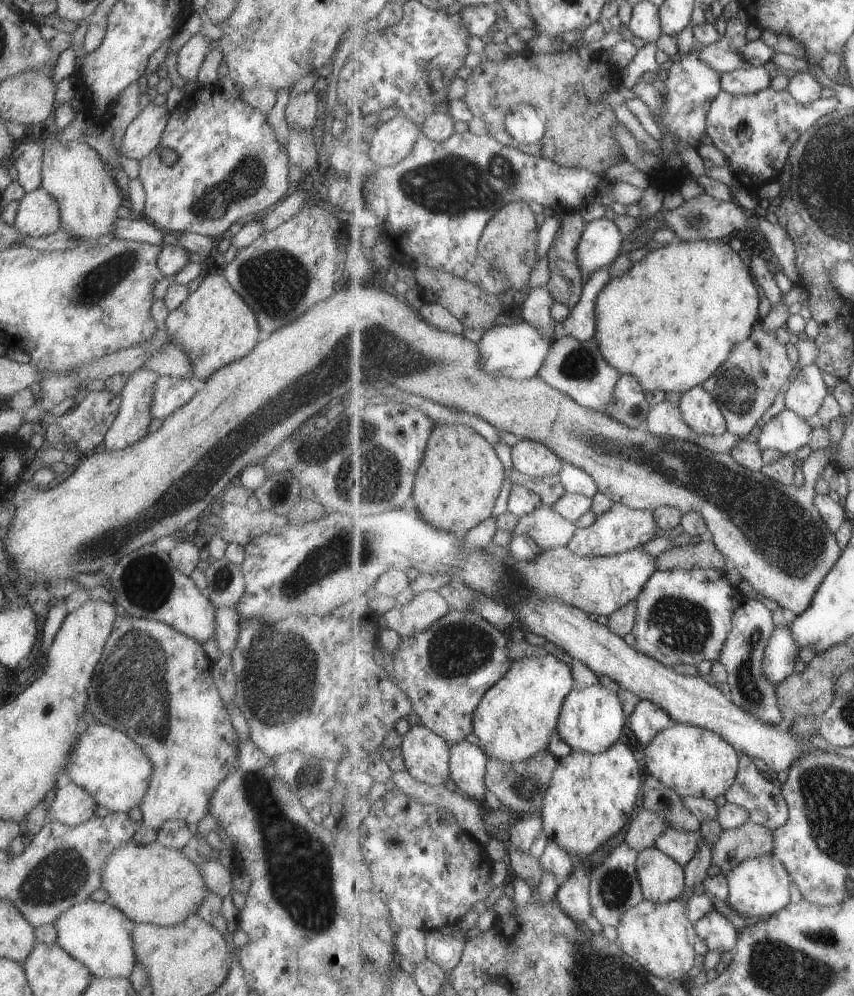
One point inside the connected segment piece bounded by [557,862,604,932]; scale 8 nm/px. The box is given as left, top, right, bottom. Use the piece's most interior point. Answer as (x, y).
(575, 894)

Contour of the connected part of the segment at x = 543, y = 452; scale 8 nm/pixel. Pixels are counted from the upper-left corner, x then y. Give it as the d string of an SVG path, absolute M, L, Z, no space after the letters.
M532 439L513 446L513 463L518 472L534 479L559 476L564 468L563 459L552 448Z

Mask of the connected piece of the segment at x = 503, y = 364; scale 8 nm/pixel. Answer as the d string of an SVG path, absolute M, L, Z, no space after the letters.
M525 320L512 321L508 326L496 325L492 329L485 330L480 342L484 352L482 368L492 376L511 377L517 380L536 377L543 370L555 341Z

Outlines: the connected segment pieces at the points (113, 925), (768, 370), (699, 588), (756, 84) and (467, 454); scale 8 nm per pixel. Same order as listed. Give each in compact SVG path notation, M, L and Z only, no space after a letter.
M89 899L81 904L70 906L68 910L62 912L58 921L53 923L58 936L55 944L58 944L72 958L76 958L76 960L82 962L93 977L128 978L136 966L136 954L134 954L132 948L133 924L120 910L114 908L110 902L102 903Z
M764 319L756 322L754 334L746 342L738 344L732 350L730 360L722 364L722 369L703 385L720 404L728 420L729 431L741 439L752 434L756 426L763 426L764 414L774 406L784 384L797 368L778 336L764 330L764 322Z
M704 565L696 566L693 570L658 570L652 579L647 583L646 589L642 592L642 595L638 598L639 606L637 611L637 622L634 628L633 634L637 640L635 648L643 654L662 662L666 667L678 666L681 664L687 664L697 667L704 660L713 661L714 664L717 661L721 661L726 642L734 630L734 622L736 612L747 602L747 597L742 594L742 590L739 590L737 586L732 584L732 580L728 578L725 571L714 569L712 567L706 567Z
M751 67L722 73L722 88L734 94L756 94L773 86L775 73L768 68Z
M436 425L416 480L416 502L422 518L438 530L467 534L494 514L506 486L506 466L494 444L467 425Z

